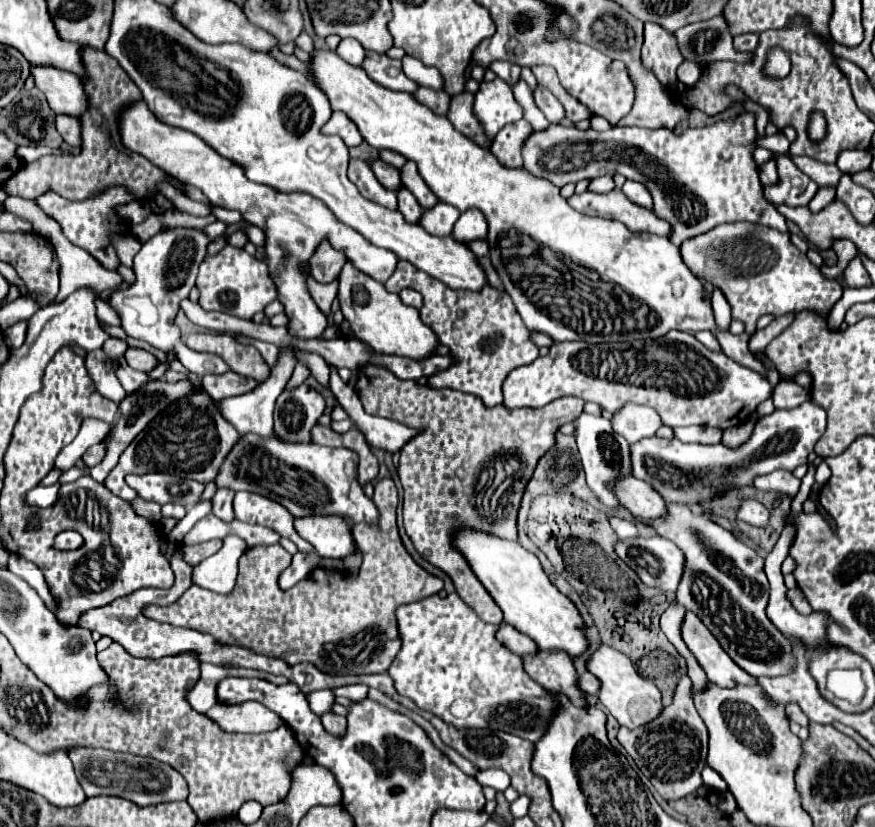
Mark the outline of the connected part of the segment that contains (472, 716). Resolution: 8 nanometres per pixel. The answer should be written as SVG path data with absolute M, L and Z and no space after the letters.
M449 593L447 597L429 595L421 601L401 605L397 609L397 621L403 645L389 667L389 675L395 681L399 695L413 699L419 709L437 715L455 729L507 731L531 743L537 743L547 733L547 727L559 709L559 701L525 673L521 657L513 657L513 653L495 639L499 625L481 621L475 609L465 605L457 593Z

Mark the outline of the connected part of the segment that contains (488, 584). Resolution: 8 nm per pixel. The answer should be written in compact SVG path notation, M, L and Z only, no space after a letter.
M463 531L455 535L455 545L467 557L471 569L475 569L479 581L491 593L501 607L505 621L529 635L541 651L565 651L571 657L579 657L589 649L585 637L585 623L575 603L563 595L545 575L539 559L523 549L515 541L505 541L479 531Z

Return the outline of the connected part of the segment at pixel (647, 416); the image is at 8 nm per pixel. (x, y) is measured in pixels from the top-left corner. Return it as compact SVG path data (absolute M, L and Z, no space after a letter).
M625 405L625 409L617 411L611 419L613 429L623 435L629 443L637 443L645 437L653 437L661 427L661 417L655 409L643 405Z

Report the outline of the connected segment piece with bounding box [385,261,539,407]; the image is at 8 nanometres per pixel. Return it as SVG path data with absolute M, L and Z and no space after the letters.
M399 261L385 287L391 293L399 293L403 287L419 291L425 299L423 323L429 325L439 337L439 343L447 345L451 349L451 355L455 355L457 363L453 367L429 377L429 383L437 389L461 389L465 393L479 395L485 405L493 407L503 402L501 385L507 375L515 367L531 363L539 357L539 349L529 341L531 331L525 329L525 323L521 321L511 297L507 293L495 291L491 285L487 285L481 293L455 291L445 283L421 273L421 269L417 269L409 261Z

